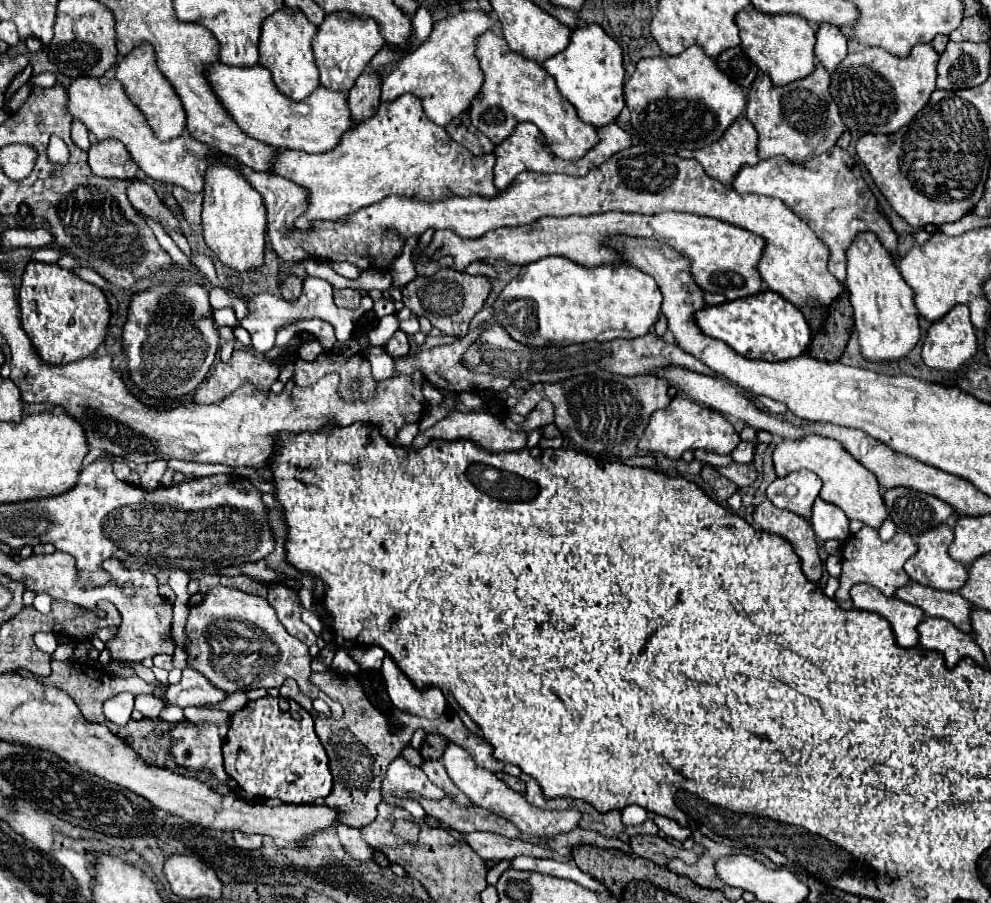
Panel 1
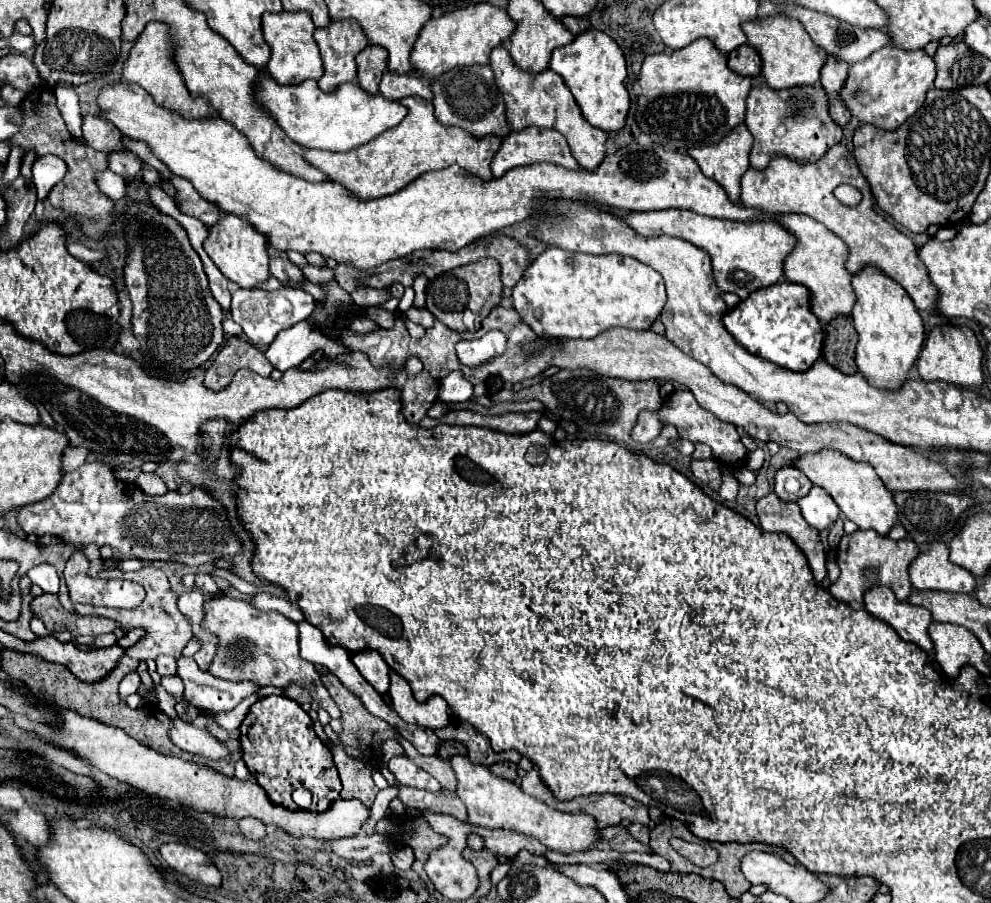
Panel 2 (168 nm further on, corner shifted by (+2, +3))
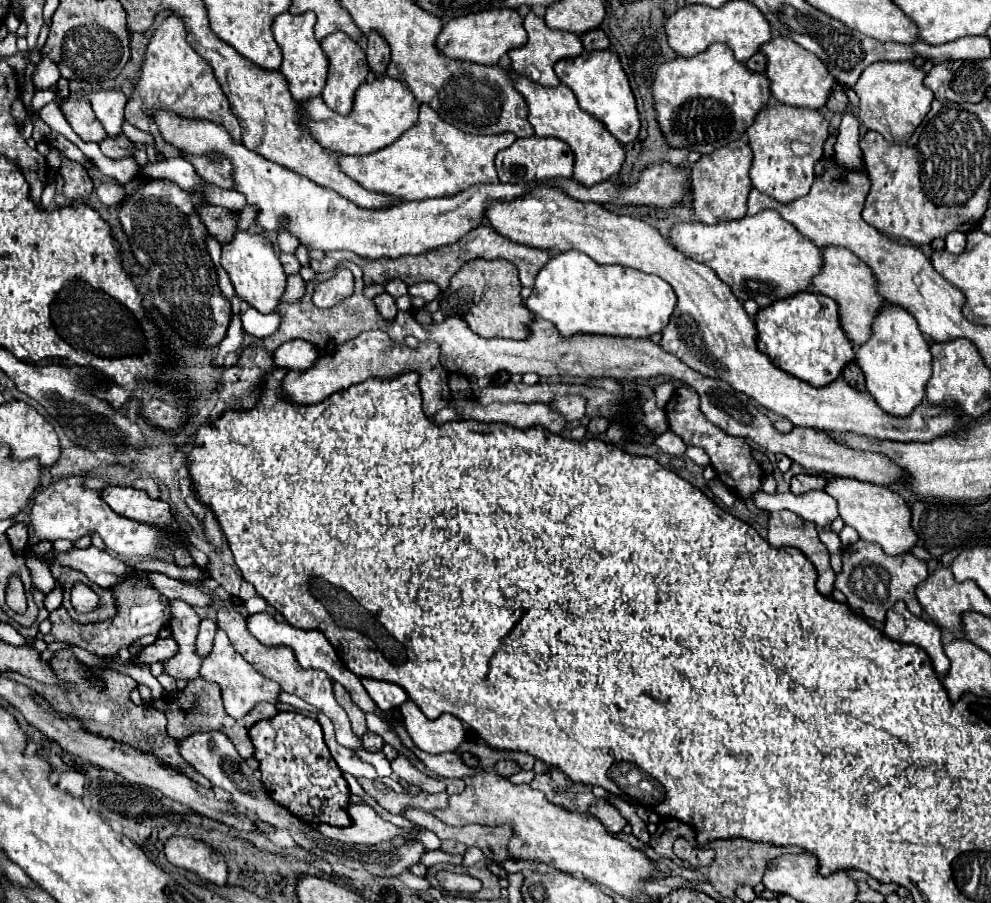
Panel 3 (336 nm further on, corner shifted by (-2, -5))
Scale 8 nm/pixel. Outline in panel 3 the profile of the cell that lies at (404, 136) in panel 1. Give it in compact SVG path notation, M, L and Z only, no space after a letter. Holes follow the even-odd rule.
M422 104L418 122L410 130L406 130L396 142L392 142L384 150L378 150L378 152L366 154L366 156L342 156L340 166L350 178L354 178L358 184L362 184L366 190L372 190L372 192L398 196L400 200L442 198L442 196L458 194L474 184L498 184L500 180L498 180L498 174L494 168L494 156L498 150L508 148L514 140L516 140L516 136L512 136L512 132L492 134L492 136L462 132L456 126L444 122L428 104Z

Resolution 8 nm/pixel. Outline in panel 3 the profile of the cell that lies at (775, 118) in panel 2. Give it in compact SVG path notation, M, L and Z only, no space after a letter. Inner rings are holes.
M782 104L768 106L756 116L746 134L748 146L754 152L750 180L758 192L776 198L778 202L792 202L810 192L814 182L814 164L822 158L824 142L830 134L828 120L822 112Z

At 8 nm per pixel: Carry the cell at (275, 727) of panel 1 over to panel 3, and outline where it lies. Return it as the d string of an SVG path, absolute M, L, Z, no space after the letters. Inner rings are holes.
M278 712L276 718L258 722L250 730L250 738L256 748L254 756L260 762L262 782L278 804L286 806L294 816L310 824L346 826L352 822L348 816L348 782L332 756L328 756L328 746L324 744L318 720L298 712ZM314 796L324 802L322 810L314 810L310 806L310 798Z

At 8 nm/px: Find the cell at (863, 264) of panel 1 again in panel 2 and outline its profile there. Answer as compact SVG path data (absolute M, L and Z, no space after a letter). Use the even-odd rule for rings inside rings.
M862 268L856 276L852 276L852 288L856 294L852 320L858 332L856 366L870 384L896 390L906 380L908 370L920 354L924 342L924 322L908 292L890 276L880 272L880 268Z

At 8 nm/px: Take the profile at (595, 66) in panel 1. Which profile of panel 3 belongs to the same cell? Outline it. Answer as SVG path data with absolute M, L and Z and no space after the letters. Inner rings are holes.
M608 50L600 52L582 52L576 58L564 58L554 64L556 76L566 84L578 98L578 104L582 110L592 114L596 120L600 120L608 132L620 142L628 144L638 138L640 132L640 118L634 102L634 94L630 90L628 78L620 66L620 58Z

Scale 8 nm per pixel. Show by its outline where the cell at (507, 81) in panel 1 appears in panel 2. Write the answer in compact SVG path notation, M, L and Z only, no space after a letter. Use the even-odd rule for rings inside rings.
M496 46L490 54L490 68L494 72L496 86L500 86L502 90L502 96L506 102L506 122L510 124L510 128L512 130L522 130L526 126L554 128L566 138L572 150L572 156L578 160L578 164L586 170L594 170L604 160L606 132L592 128L592 124L588 124L582 118L582 112L572 92L568 92L568 86L564 84L564 80L560 80L560 74L552 72L550 68L546 68L540 74L524 72L508 56L510 54L504 46Z

